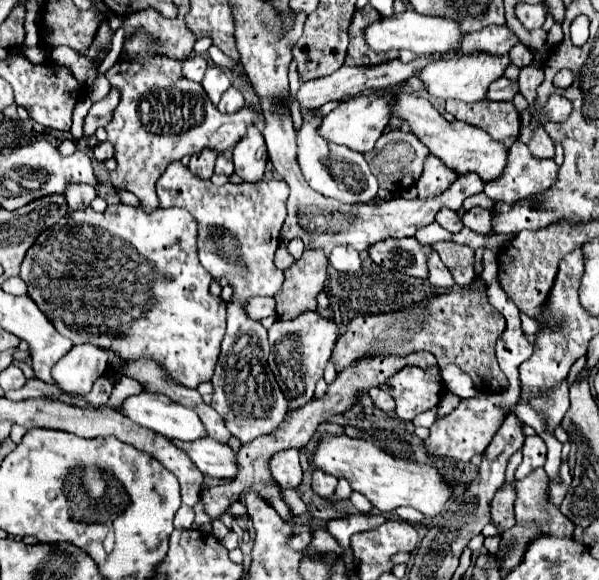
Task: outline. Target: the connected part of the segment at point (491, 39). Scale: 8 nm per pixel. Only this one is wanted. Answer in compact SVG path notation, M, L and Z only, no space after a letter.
M507 24L503 26L487 26L479 32L467 34L467 42L459 48L459 52L453 54L441 54L441 58L451 58L457 54L465 54L471 50L487 50L489 54L507 54L515 44L519 42L517 34L513 34Z

